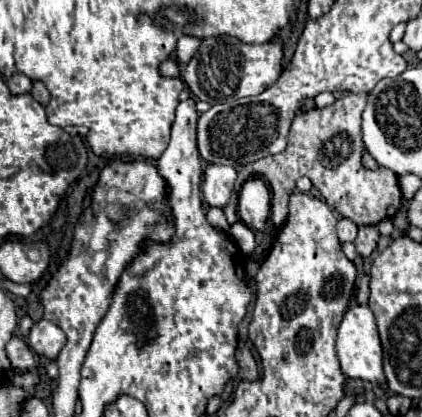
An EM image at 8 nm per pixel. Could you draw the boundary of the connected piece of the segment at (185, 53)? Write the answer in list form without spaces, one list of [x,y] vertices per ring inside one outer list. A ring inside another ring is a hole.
[[[184,35],[178,39],[178,45],[176,45],[176,53],[178,53],[178,61],[180,63],[188,63],[192,59],[192,55],[198,51],[200,47],[200,39],[198,37],[190,37],[190,35]]]

